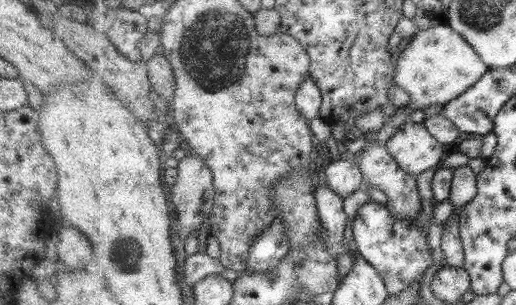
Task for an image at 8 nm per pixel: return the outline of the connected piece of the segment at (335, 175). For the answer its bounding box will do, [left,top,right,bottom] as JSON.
[323,160,363,199]

